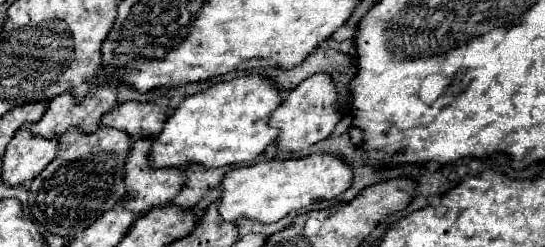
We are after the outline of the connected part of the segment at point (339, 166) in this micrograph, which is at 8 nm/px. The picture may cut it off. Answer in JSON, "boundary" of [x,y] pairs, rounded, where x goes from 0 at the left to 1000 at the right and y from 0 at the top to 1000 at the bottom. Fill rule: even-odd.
{"boundary":[[[582,615],[560,640],[527,648],[483,648],[464,672],[442,672],[413,704],[406,737],[406,834],[409,891],[431,899],[439,883],[461,883],[483,907],[508,899],[538,850],[560,842],[578,810],[607,810],[629,785],[648,729],[648,672],[618,623]]]}

